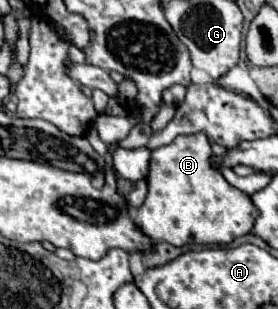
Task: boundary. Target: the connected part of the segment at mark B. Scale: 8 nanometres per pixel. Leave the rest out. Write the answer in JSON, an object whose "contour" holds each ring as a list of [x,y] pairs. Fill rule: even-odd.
{"contour":[[[189,134],[179,136],[171,144],[161,146],[151,152],[149,176],[147,176],[147,198],[143,206],[135,212],[133,222],[155,242],[169,242],[173,246],[185,244],[229,244],[233,238],[249,234],[253,230],[253,222],[259,216],[251,198],[241,190],[233,188],[217,170],[209,166],[211,144],[205,134]]]}

